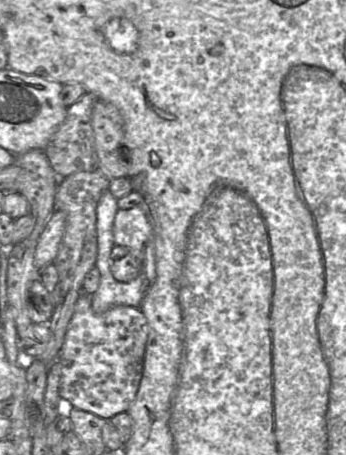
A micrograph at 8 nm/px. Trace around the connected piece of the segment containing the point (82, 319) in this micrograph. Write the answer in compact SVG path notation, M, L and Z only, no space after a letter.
M82 292L76 301L74 313L59 352L61 364L59 394L73 407L110 420L121 412L127 412L138 392L144 368L147 322L139 307L114 306L102 314L97 314L91 306L92 295Z

